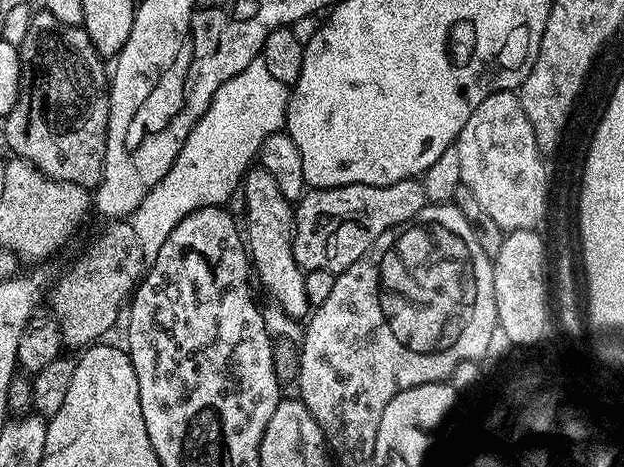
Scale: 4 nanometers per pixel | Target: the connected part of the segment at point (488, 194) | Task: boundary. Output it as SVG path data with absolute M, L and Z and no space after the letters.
M497 91L484 97L484 101L476 105L476 113L472 113L464 129L460 129L456 140L462 186L472 189L484 213L491 215L492 221L506 233L522 231L538 219L545 190L542 166L521 105L514 91Z

